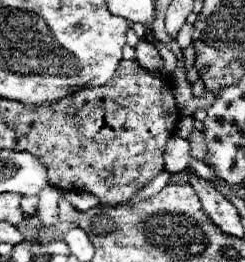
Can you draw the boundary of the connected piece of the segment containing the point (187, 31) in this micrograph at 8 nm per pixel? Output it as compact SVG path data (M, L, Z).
M185 23L183 27L181 27L181 31L177 33L177 43L179 43L179 47L181 49L185 49L185 47L189 47L191 45L191 33L193 33L193 25L189 25L189 23Z

